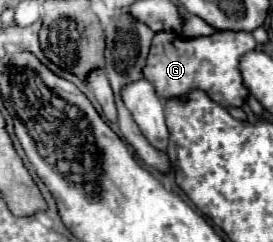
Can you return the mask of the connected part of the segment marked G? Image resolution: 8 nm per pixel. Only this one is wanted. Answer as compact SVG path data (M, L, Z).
M217 31L209 37L185 39L177 33L155 33L153 49L149 51L149 61L145 65L145 79L153 81L157 95L183 99L191 89L203 89L213 101L223 103L223 107L241 107L247 99L247 89L239 73L239 57L257 47L251 33L241 31Z

